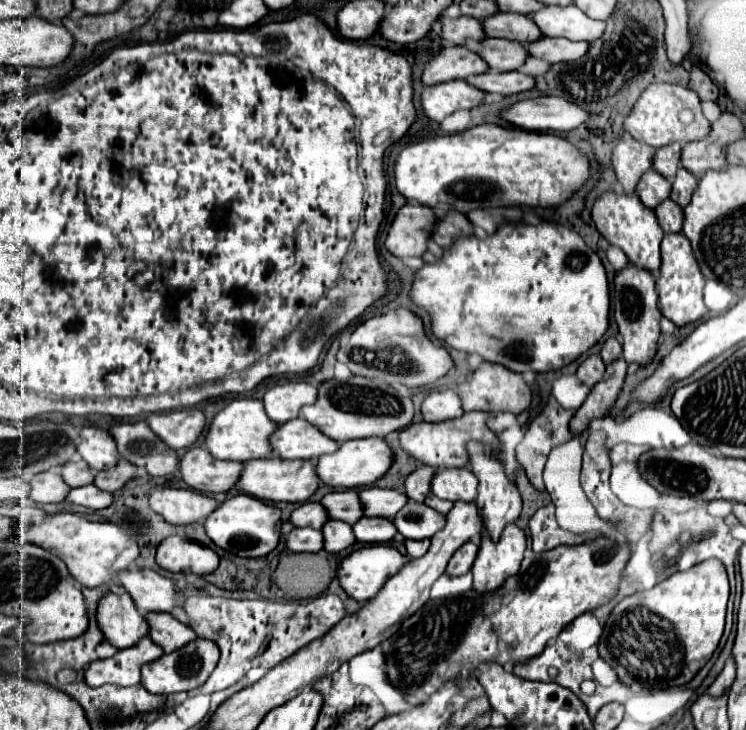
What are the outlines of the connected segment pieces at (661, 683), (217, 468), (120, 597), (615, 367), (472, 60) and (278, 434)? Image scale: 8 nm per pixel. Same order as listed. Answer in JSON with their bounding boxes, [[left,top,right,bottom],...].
[[598,558,730,692],[180,448,242,494],[98,592,148,650],[570,356,628,434],[422,46,486,86],[270,418,338,460]]

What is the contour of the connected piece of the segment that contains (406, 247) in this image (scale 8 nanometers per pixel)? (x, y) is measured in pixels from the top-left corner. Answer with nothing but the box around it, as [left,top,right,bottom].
[386,204,436,256]

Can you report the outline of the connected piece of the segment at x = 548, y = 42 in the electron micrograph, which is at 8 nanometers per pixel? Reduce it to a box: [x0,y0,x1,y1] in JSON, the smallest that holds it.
[528,36,588,64]

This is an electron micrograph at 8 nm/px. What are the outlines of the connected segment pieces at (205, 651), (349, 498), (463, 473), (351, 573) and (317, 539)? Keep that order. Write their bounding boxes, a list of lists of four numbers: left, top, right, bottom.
[[142,638,220,694],[320,490,362,524],[432,468,478,500],[338,546,408,602],[284,528,322,552]]

